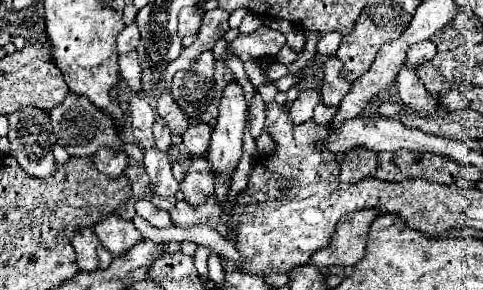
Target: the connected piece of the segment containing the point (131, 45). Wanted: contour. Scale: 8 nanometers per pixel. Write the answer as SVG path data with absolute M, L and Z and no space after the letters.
M136 24L126 26L118 36L118 52L134 52L140 44L140 32Z

